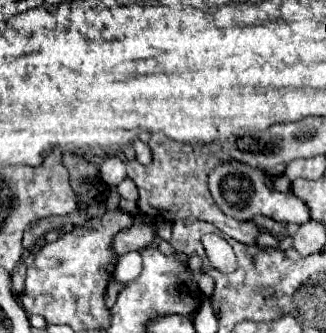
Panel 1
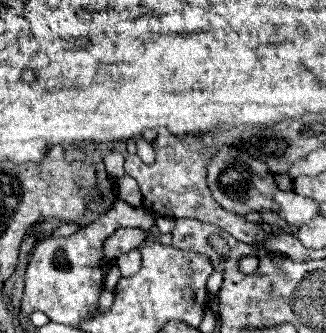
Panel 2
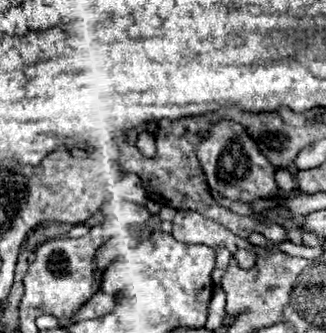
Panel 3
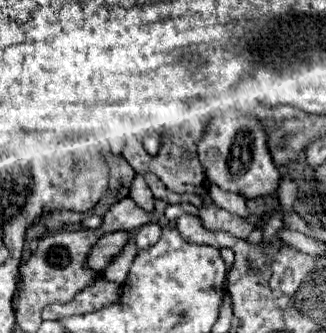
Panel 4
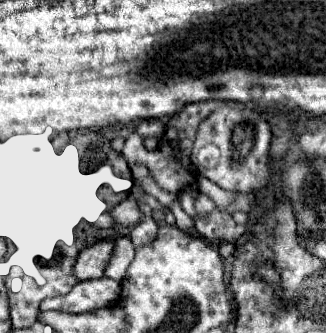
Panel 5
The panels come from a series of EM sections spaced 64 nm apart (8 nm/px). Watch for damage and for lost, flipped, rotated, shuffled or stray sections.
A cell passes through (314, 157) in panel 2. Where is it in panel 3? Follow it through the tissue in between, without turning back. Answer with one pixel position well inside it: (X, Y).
(312, 156)

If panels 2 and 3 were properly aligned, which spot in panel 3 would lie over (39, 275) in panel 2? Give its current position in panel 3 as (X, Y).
(40, 280)

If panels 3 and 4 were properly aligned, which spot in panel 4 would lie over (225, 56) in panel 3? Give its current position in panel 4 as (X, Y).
(222, 62)

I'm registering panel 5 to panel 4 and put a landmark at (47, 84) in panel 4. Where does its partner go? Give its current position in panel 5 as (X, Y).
(51, 83)

